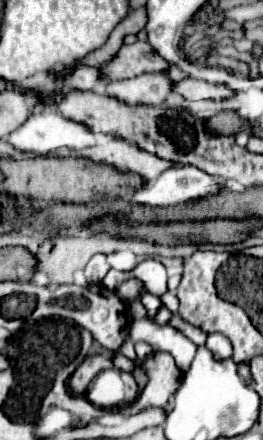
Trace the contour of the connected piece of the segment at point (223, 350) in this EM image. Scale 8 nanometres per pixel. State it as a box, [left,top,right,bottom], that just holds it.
[205,332,233,358]

